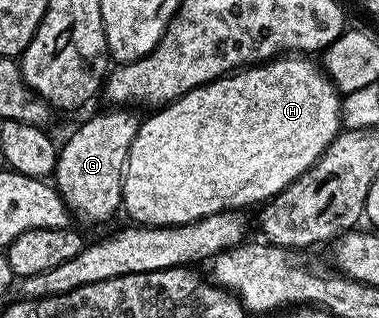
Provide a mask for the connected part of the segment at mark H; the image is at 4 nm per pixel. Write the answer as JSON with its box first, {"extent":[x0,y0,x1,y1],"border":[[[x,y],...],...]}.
{"extent":[121,53,343,227],"border":[[[290,53],[270,59],[268,63],[242,67],[240,71],[235,71],[231,75],[222,75],[214,83],[204,83],[201,87],[191,89],[183,97],[173,100],[172,103],[164,104],[150,114],[153,115],[150,119],[142,118],[135,133],[135,141],[131,141],[131,149],[125,162],[125,174],[121,176],[123,211],[133,218],[130,220],[134,224],[147,227],[174,227],[180,223],[190,223],[201,219],[211,213],[246,209],[245,207],[251,206],[252,203],[264,204],[274,195],[278,195],[284,187],[295,182],[300,175],[307,173],[307,169],[311,169],[319,161],[319,157],[329,148],[331,141],[343,127],[341,121],[342,96],[334,87],[333,80],[318,64],[316,67],[309,59],[312,58],[301,53]]]}

